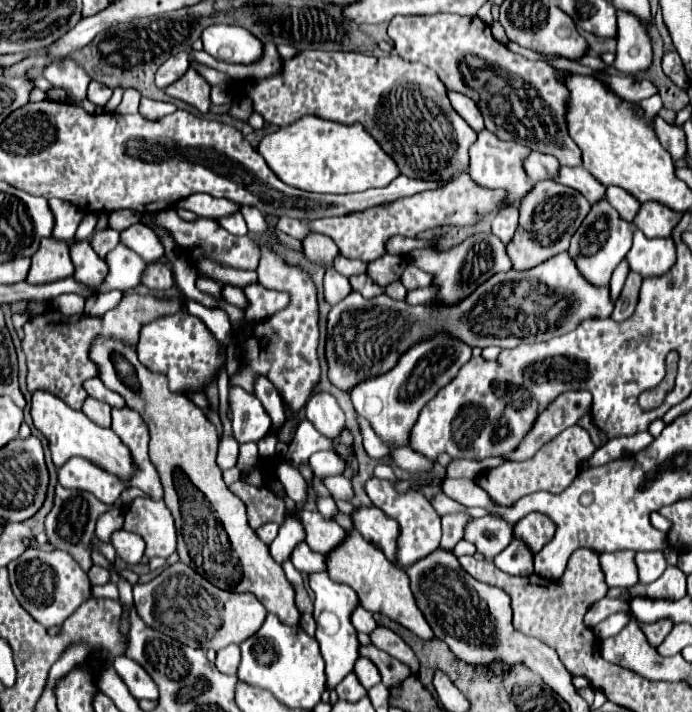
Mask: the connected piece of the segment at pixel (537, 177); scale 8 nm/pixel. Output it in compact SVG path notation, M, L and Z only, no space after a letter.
M532 151L524 159L524 169L526 169L532 183L548 179L548 173L556 173L556 167L560 167L556 157L546 155L546 153L538 153L538 151Z

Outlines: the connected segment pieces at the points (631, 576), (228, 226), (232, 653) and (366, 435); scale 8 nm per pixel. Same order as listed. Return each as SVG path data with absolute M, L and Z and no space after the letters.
M600 553L600 567L610 587L634 587L638 573L634 565L634 553Z
M236 211L232 215L226 215L226 217L220 217L216 221L218 221L220 227L224 227L232 235L247 235L248 233L246 221L244 221L244 217L242 217L240 211Z
M228 645L226 649L220 649L214 663L216 663L218 671L222 671L226 675L236 675L236 669L238 669L238 663L240 663L238 645Z
M356 415L356 421L358 421L360 433L362 433L362 441L364 441L366 453L368 453L372 459L382 459L382 457L386 457L386 455L390 453L390 449L388 449L388 445L374 433L374 429L370 427L370 423L368 423L364 417L360 417L360 415Z

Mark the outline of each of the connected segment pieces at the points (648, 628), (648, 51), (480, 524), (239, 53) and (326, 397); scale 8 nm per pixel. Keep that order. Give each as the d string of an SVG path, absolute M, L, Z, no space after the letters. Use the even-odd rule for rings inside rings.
M664 619L664 621L658 621L656 625L640 625L642 627L642 631L646 633L646 637L648 637L648 641L652 643L652 647L658 647L662 641L664 641L664 637L670 633L670 629L672 629L672 621L670 619Z
M618 9L618 51L614 69L624 71L626 75L634 75L640 69L646 69L652 63L652 47L650 37L646 33L644 23L628 11Z
M496 517L472 519L466 527L464 539L474 543L476 549L486 557L486 561L492 561L500 551L504 551L510 545L512 525Z
M210 25L202 31L206 53L226 63L254 63L262 55L262 43L248 29L236 25Z
M314 393L306 403L306 419L328 439L338 439L344 431L344 413L330 393Z

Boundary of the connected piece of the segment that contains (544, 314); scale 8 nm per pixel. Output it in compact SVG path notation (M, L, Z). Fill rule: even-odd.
M560 253L528 271L498 273L454 307L412 307L404 301L394 301L388 295L364 299L360 293L352 291L346 299L336 303L328 315L328 377L338 389L350 391L356 381L366 381L368 377L392 369L400 353L412 343L432 337L432 333L438 333L440 329L446 329L474 347L498 345L504 349L566 335L586 317L610 317L612 309L614 301L610 299L610 287L594 287L588 283L568 253ZM562 293L576 293L576 299L568 299Z

